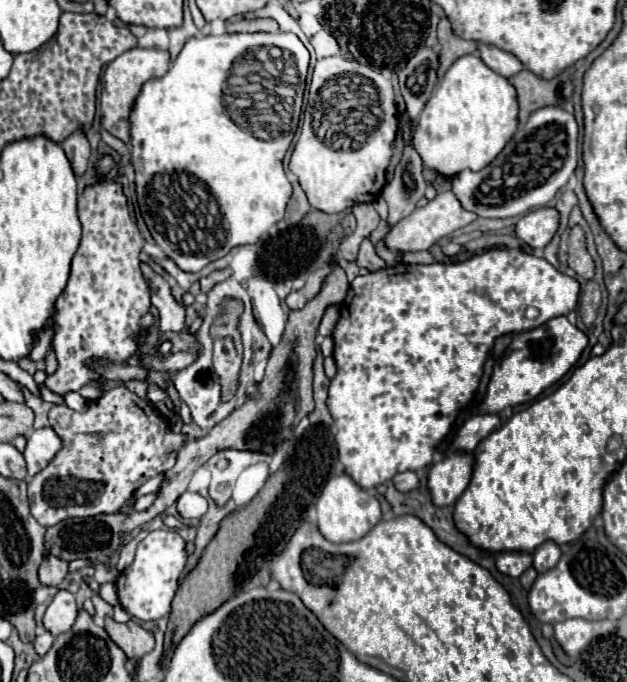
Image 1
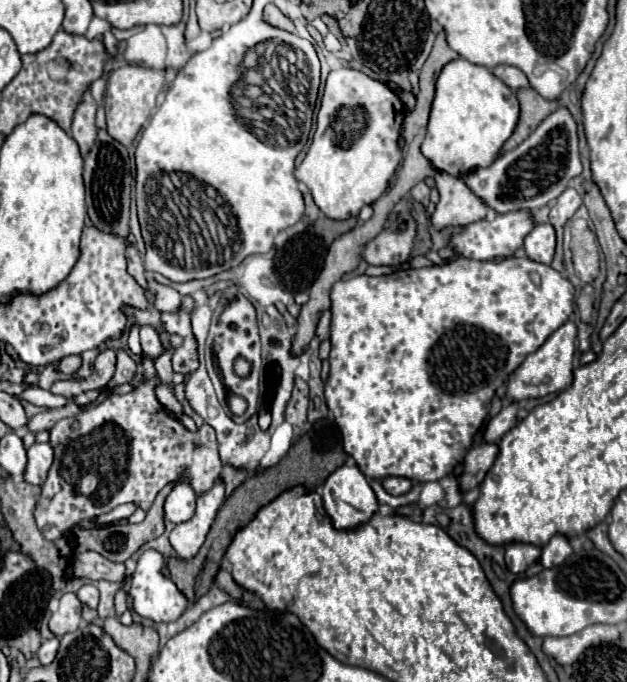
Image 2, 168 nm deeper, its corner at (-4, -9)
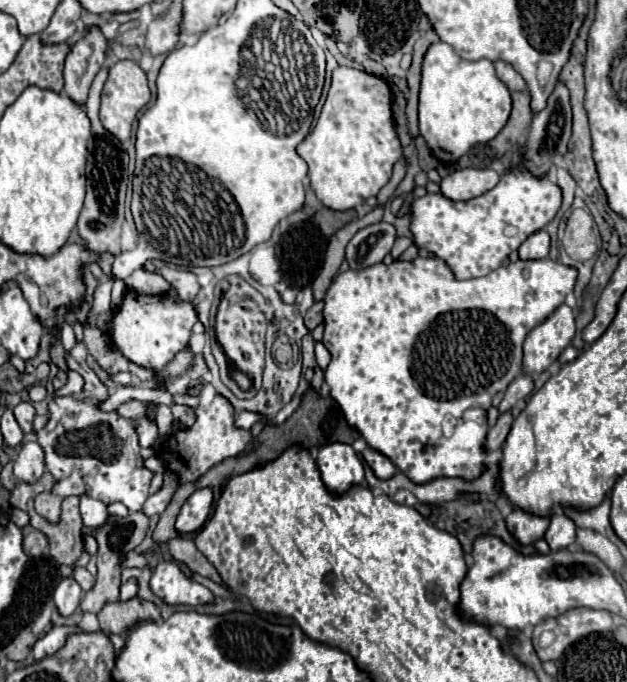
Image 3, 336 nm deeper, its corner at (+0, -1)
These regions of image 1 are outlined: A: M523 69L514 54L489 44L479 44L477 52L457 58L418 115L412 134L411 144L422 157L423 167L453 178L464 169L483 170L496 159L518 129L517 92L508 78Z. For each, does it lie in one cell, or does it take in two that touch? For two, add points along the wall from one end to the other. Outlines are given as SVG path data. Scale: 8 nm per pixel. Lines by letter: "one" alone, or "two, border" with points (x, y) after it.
A: two, border (477, 51), (478, 56), (489, 67), (507, 79)

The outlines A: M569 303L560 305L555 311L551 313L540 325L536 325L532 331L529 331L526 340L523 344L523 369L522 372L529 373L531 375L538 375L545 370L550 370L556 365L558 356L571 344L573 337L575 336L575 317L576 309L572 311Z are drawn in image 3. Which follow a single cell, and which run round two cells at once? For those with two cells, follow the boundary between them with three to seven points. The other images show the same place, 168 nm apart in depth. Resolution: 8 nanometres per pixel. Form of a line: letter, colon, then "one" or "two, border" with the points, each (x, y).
A: one

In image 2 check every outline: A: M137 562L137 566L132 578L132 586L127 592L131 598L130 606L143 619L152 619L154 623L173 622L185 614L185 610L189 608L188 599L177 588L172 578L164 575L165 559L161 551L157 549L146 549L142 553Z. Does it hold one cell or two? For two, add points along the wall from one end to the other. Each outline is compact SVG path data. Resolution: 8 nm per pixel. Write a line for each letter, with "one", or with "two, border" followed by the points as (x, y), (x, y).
A: one

